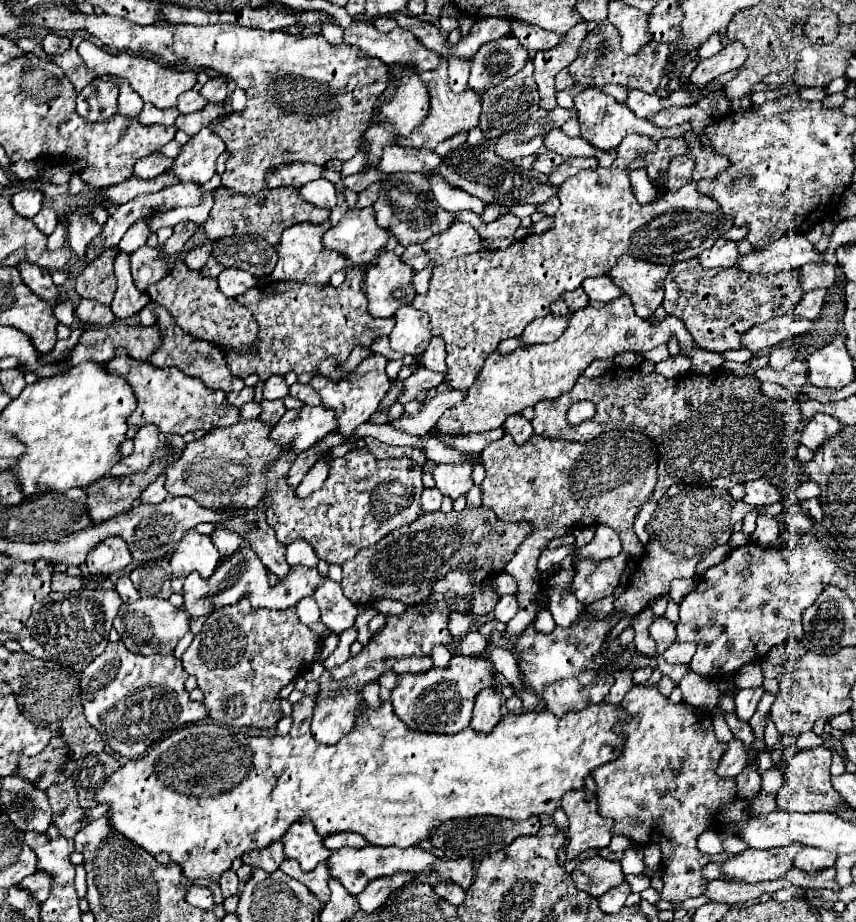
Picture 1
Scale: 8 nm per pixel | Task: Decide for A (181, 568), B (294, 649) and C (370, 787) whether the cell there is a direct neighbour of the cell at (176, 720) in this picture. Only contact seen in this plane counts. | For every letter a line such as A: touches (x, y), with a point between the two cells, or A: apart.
A: apart
B: touches (207, 708)
C: touches (146, 752)

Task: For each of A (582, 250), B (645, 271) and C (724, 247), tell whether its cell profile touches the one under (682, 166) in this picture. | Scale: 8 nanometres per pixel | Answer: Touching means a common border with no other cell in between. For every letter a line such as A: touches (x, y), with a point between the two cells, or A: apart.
A: touches (680, 188)
B: apart
C: apart

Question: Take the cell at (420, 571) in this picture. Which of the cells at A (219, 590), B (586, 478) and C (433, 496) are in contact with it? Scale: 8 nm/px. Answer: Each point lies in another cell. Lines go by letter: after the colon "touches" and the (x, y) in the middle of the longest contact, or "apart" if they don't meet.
A: touches (345, 595)
B: touches (509, 522)
C: touches (432, 511)

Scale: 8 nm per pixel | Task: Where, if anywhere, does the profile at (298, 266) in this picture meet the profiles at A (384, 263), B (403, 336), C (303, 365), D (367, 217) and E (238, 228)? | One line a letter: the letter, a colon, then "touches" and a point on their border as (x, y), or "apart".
A: apart
B: apart
C: touches (300, 282)
D: touches (333, 249)
E: touches (300, 223)

